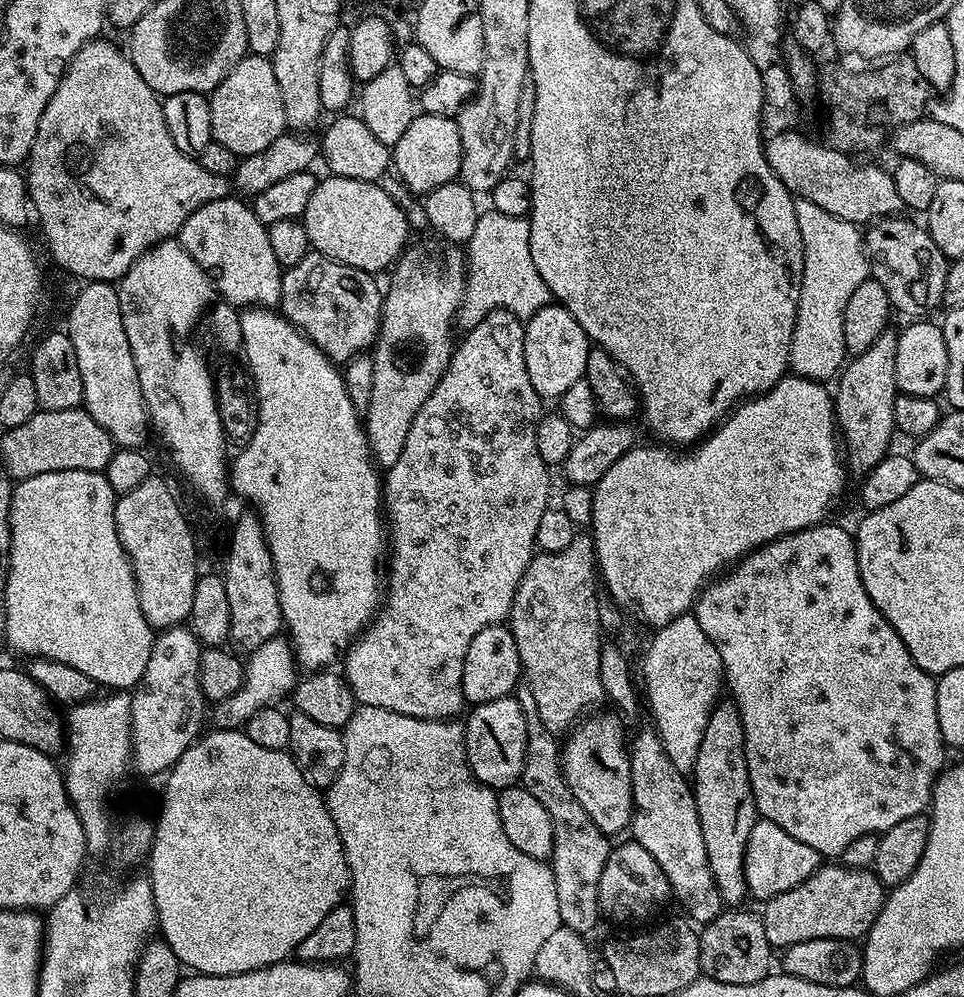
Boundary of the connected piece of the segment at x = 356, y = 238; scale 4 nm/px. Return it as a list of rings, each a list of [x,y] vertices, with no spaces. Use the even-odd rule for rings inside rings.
[[[329,175],[327,179],[321,179],[317,183],[310,202],[306,202],[302,223],[308,235],[309,245],[326,258],[337,260],[346,266],[354,266],[363,272],[380,274],[383,268],[391,269],[409,243],[407,240],[410,225],[407,211],[403,207],[399,208],[395,198],[386,189],[379,188],[379,183],[333,175]]]

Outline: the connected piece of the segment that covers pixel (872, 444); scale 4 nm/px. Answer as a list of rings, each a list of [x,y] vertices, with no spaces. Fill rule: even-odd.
[[[889,330],[878,334],[875,342],[867,350],[862,350],[862,354],[851,357],[839,373],[840,385],[834,388],[834,407],[838,432],[842,437],[842,448],[846,453],[846,468],[849,473],[869,472],[874,466],[878,466],[878,462],[882,462],[884,456],[889,455],[888,443],[891,442],[892,436],[894,437],[896,432],[894,398],[898,394],[894,358],[898,358],[898,335],[895,331]]]

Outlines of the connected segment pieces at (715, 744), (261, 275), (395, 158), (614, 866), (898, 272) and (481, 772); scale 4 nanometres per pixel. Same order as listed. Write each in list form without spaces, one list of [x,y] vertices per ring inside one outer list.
[[[717,703],[715,710],[710,714],[710,722],[706,722],[706,734],[702,734],[702,746],[698,746],[698,758],[690,773],[690,783],[696,799],[698,822],[702,826],[702,842],[706,842],[706,858],[710,862],[710,874],[714,878],[714,886],[718,888],[720,899],[725,905],[740,906],[743,905],[740,903],[748,896],[744,873],[746,838],[750,838],[750,830],[754,830],[758,813],[750,786],[750,774],[746,766],[742,718],[735,703],[724,703]]]
[[[232,199],[215,200],[194,210],[180,228],[179,242],[198,266],[210,270],[210,279],[223,303],[240,310],[253,306],[275,309],[280,303],[282,269],[274,258],[267,227],[254,214],[251,203]]]
[[[425,112],[414,116],[402,138],[390,148],[390,164],[410,191],[427,194],[438,186],[453,183],[459,177],[463,153],[455,119]]]
[[[635,842],[620,844],[611,849],[608,861],[602,870],[602,878],[598,882],[598,898],[600,911],[612,920],[644,920],[651,912],[656,912],[667,900],[670,900],[670,889],[666,874],[662,874],[662,866],[654,862],[647,850]]]
[[[903,215],[885,216],[863,233],[864,251],[868,254],[871,279],[880,283],[897,313],[905,312],[908,318],[924,318],[931,308],[940,308],[946,286],[948,257],[934,246],[927,227],[903,220]]]
[[[511,695],[494,698],[494,702],[477,704],[471,711],[464,724],[464,749],[468,759],[468,769],[475,774],[479,784],[484,784],[490,789],[513,787],[522,774],[526,754],[526,718],[522,714],[522,706],[516,700],[515,695]]]

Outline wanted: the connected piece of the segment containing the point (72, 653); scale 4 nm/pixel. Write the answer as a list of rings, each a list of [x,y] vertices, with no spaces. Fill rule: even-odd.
[[[58,470],[50,474],[34,474],[34,478],[19,481],[13,487],[10,514],[6,518],[8,524],[8,577],[4,580],[4,604],[2,610],[6,614],[6,634],[3,639],[24,658],[45,656],[54,662],[66,662],[66,666],[74,666],[74,670],[82,670],[86,678],[94,678],[97,686],[108,690],[131,690],[136,687],[146,670],[146,662],[150,662],[150,650],[154,639],[154,630],[146,622],[142,614],[142,606],[138,606],[138,590],[136,579],[132,573],[132,563],[118,538],[118,530],[114,522],[114,510],[118,497],[116,491],[106,482],[103,472],[90,470]]]

